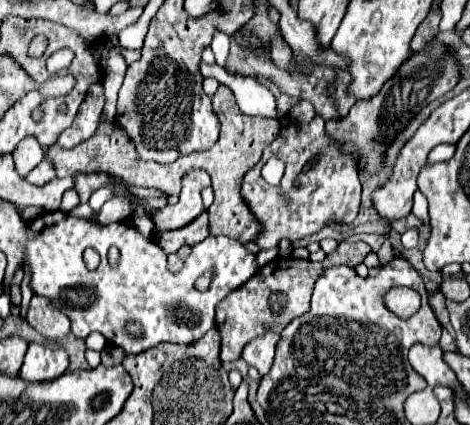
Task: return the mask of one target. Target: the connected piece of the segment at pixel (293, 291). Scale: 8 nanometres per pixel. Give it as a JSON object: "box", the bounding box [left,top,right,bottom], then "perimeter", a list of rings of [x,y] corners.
{"box":[216,242,370,364],"perimeter":[[[340,242],[338,248],[332,254],[328,254],[326,260],[322,262],[298,260],[298,258],[276,258],[270,264],[258,268],[258,272],[246,284],[230,292],[216,306],[216,328],[222,336],[222,348],[220,348],[222,364],[238,360],[248,340],[254,340],[256,336],[262,336],[264,332],[280,334],[284,330],[284,324],[308,312],[316,278],[320,276],[324,268],[338,266],[338,264],[346,264],[354,268],[360,262],[364,262],[368,252],[370,252],[370,246],[366,242]]]}

